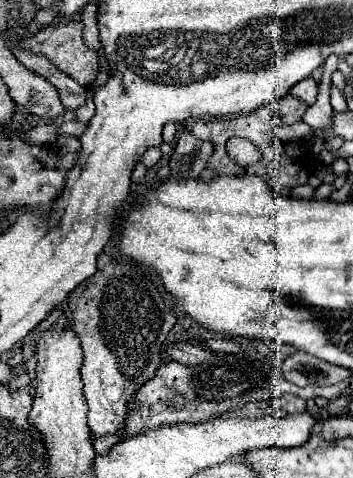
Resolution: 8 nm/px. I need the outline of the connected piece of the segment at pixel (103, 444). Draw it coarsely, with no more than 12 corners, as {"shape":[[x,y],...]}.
{"shape":[[108,434],[93,442],[96,454],[106,454],[120,436]]}

